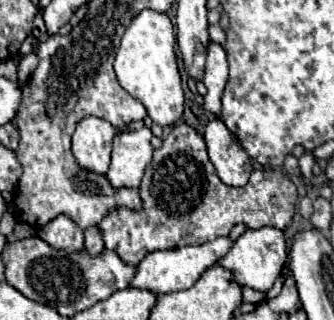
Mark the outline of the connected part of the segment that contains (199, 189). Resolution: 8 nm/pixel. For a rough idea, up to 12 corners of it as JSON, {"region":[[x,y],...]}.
{"region":[[178,122],[140,184],[142,210],[98,224],[128,266],[248,228],[290,224],[292,180],[226,186]]}

